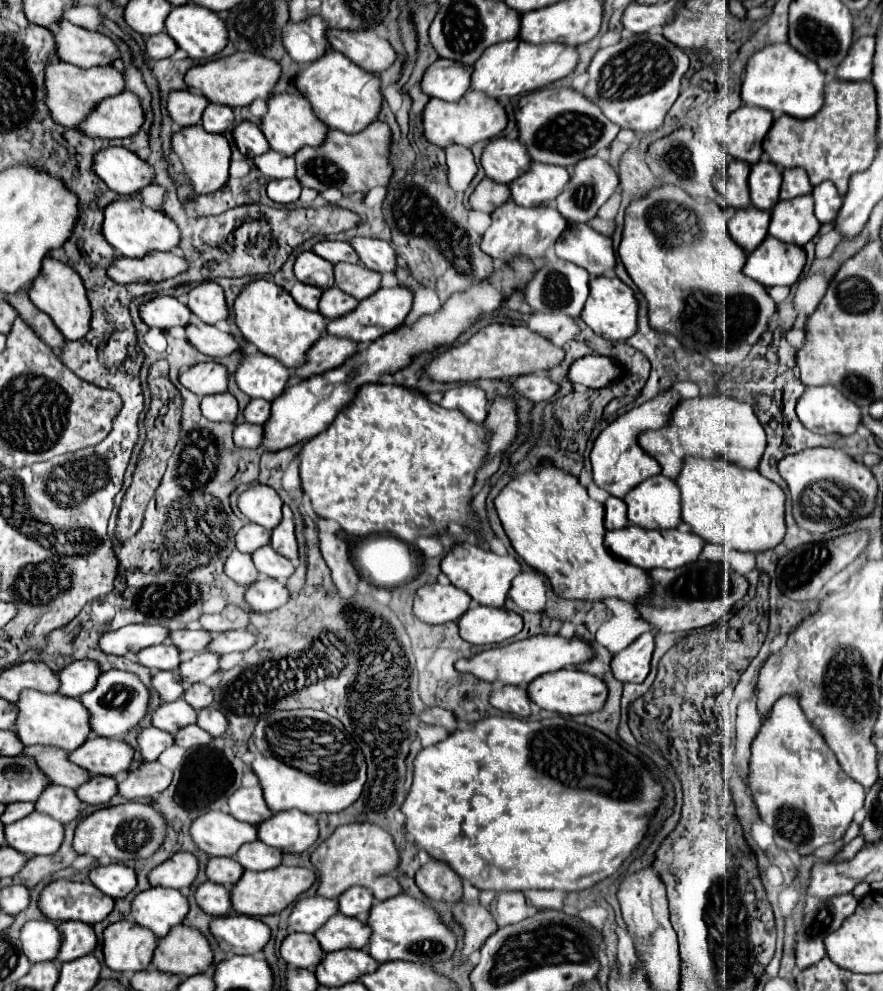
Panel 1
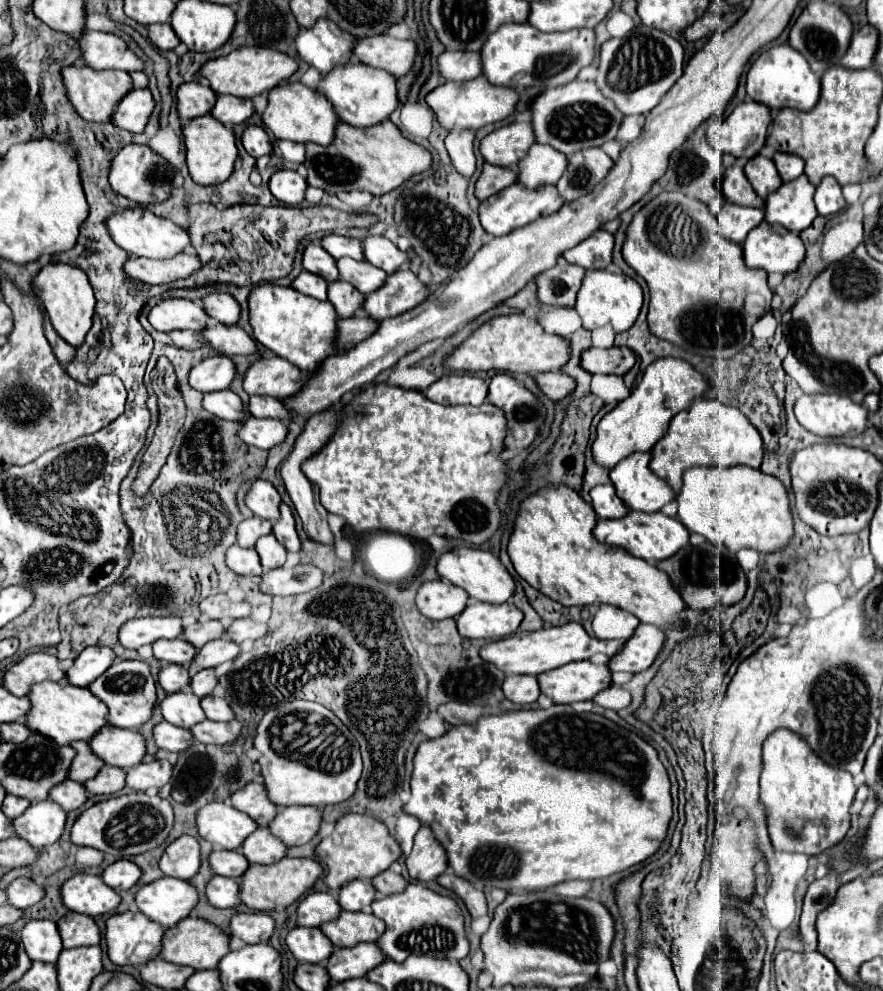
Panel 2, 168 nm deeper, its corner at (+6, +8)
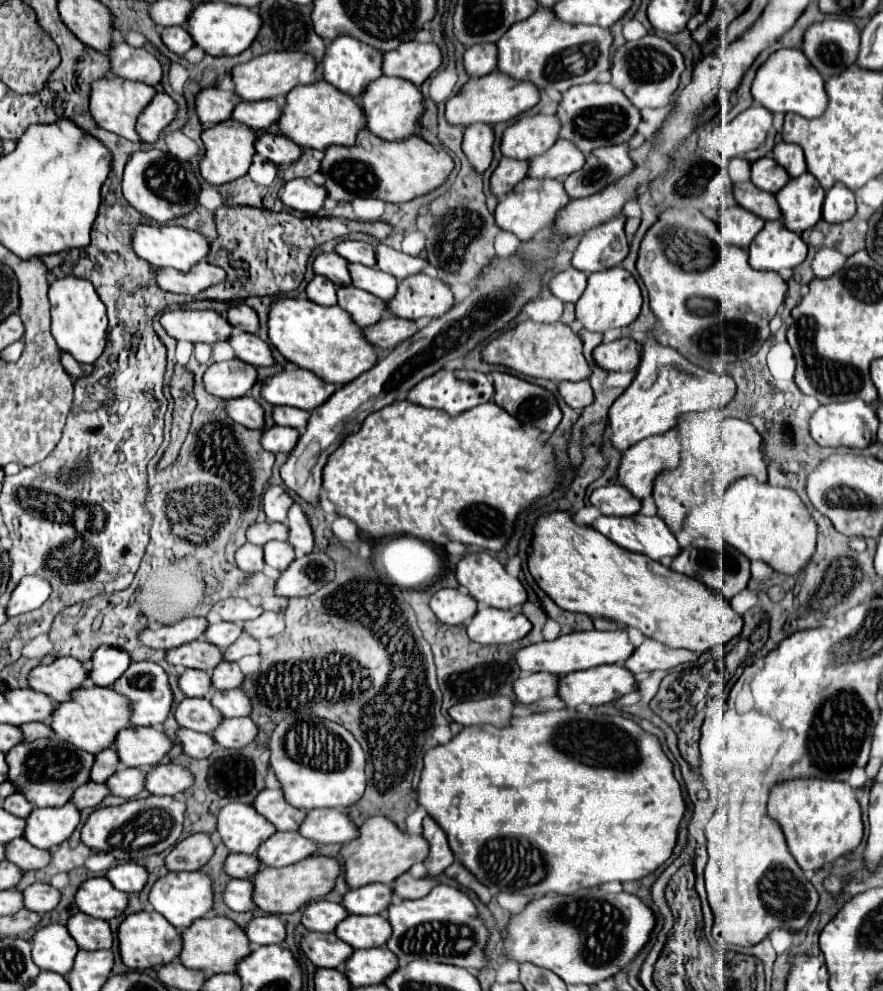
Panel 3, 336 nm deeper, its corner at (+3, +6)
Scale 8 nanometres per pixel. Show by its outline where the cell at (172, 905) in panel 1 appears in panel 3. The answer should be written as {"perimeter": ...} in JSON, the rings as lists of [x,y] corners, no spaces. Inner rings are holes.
{"perimeter":[[[169,872],[167,876],[159,878],[149,894],[149,902],[159,912],[165,916],[175,928],[187,928],[193,920],[203,918],[209,914],[213,906],[213,888],[209,876],[201,872]]]}

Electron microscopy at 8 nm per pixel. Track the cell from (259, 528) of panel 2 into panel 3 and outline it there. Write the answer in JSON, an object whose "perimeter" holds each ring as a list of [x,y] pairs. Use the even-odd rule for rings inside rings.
{"perimeter":[[[257,522],[247,528],[247,542],[263,546],[269,540],[287,540],[287,526],[285,524],[271,524],[271,522]]]}

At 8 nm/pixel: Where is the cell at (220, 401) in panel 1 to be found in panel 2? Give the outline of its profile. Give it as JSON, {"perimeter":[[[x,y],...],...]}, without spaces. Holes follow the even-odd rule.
{"perimeter":[[[232,390],[204,394],[204,408],[222,420],[234,420],[234,422],[244,420],[242,400]]]}

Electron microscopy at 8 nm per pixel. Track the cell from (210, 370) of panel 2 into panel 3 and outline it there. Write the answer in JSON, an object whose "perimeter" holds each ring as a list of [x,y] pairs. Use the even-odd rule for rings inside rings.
{"perimeter":[[[241,360],[211,364],[203,376],[205,390],[217,398],[229,400],[245,396],[257,380],[257,370]]]}

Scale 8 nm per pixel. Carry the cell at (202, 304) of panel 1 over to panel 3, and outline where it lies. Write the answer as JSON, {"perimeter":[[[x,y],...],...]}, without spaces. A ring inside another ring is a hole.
{"perimeter":[[[245,302],[231,304],[227,310],[227,322],[243,332],[255,334],[259,330],[259,318],[253,308],[249,308]]]}

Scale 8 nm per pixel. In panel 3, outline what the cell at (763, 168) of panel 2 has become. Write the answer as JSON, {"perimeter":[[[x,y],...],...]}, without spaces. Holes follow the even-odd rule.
{"perimeter":[[[765,156],[751,164],[751,182],[765,192],[777,194],[789,182],[789,174],[771,156]]]}

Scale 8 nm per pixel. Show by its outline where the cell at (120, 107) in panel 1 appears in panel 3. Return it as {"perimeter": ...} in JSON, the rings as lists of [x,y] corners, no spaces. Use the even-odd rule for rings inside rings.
{"perimeter":[[[157,92],[153,100],[137,116],[139,138],[147,144],[153,144],[159,132],[175,118],[175,110],[177,110],[177,104],[165,92]]]}

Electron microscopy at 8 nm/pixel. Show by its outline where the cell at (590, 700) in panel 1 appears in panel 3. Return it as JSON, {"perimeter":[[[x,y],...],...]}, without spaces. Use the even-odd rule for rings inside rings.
{"perimeter":[[[609,664],[609,666],[595,666],[587,670],[577,670],[571,674],[565,674],[559,678],[559,698],[565,702],[567,708],[577,708],[579,704],[589,704],[589,706],[601,706],[607,702],[613,702],[615,698],[629,694],[637,688],[633,674],[619,664]]]}

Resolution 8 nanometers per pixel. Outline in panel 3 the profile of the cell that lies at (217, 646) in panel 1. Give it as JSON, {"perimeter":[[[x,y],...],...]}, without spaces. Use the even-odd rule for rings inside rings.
{"perimeter":[[[263,612],[259,618],[243,622],[245,634],[249,634],[255,640],[275,636],[275,634],[283,632],[283,628],[285,628],[285,622],[283,622],[281,612]]]}

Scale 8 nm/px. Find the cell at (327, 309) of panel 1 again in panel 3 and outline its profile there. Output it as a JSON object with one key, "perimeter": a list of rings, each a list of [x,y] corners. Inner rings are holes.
{"perimeter":[[[355,286],[339,288],[337,298],[339,298],[339,306],[351,316],[351,320],[359,328],[371,326],[373,322],[381,320],[381,314],[387,314],[385,302],[381,304],[381,300],[377,300],[373,294]]]}

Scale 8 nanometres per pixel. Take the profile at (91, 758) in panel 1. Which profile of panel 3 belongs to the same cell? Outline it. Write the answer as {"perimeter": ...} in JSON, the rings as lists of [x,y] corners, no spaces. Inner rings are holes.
{"perimeter":[[[123,728],[115,742],[115,752],[123,766],[145,768],[155,766],[171,750],[171,740],[155,728]]]}

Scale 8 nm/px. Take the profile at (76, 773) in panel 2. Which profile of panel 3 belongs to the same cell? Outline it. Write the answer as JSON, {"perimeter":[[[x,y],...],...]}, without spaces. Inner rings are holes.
{"perimeter":[[[105,748],[95,754],[95,764],[91,768],[91,780],[93,782],[105,782],[115,770],[117,770],[119,758],[113,748]]]}

